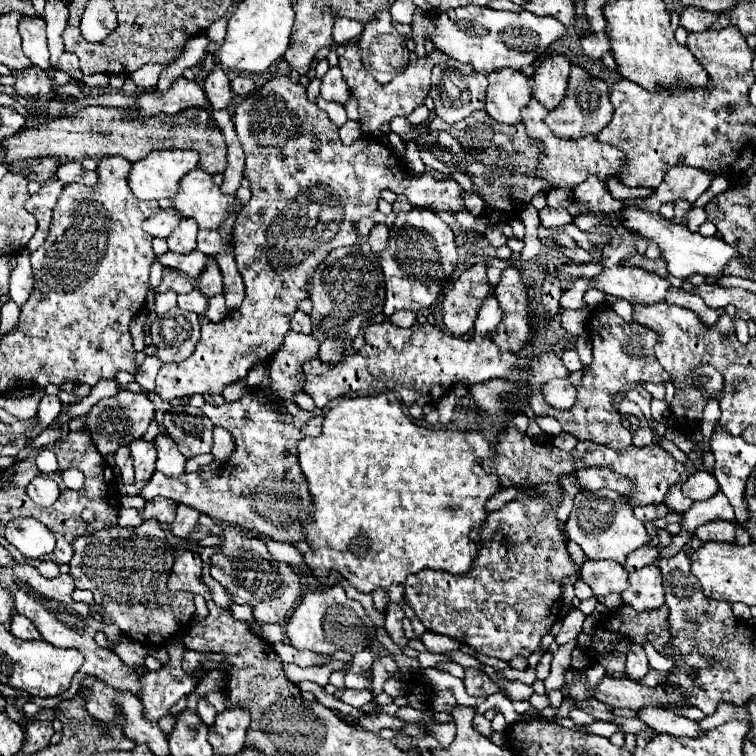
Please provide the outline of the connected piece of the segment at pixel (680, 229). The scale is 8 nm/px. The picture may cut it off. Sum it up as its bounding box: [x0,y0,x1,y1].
[620,206,738,280]

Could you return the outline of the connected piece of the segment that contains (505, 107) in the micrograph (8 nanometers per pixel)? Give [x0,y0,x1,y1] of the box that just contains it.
[486,68,534,124]

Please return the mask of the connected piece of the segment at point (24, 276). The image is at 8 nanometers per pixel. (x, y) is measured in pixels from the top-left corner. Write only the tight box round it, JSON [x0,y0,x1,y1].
[10,250,34,306]

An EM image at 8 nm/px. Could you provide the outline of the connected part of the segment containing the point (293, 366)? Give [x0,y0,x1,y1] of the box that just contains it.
[140,330,318,542]

